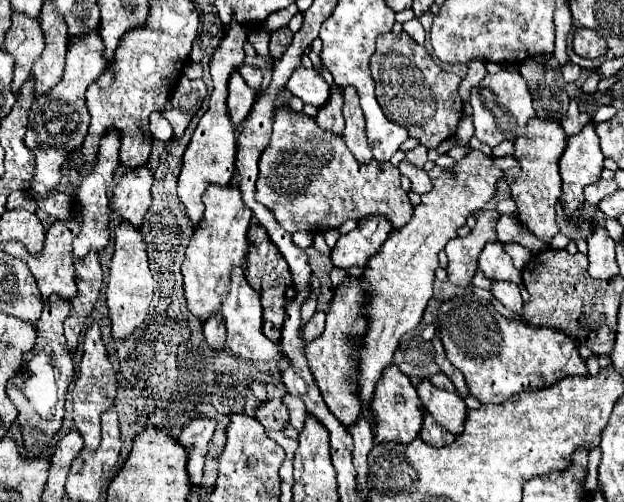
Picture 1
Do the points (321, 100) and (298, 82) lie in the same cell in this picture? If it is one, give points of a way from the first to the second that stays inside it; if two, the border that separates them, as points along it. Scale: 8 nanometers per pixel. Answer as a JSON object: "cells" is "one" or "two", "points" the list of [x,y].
{"cells":"one","points":[[306,94]]}

